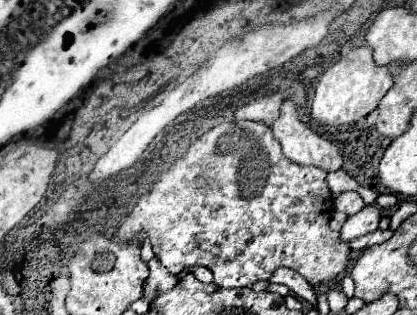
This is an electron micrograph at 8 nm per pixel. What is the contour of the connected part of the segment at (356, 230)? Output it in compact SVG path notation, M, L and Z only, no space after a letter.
M365 205L363 211L359 211L359 215L353 215L345 221L343 229L341 229L341 241L349 243L353 239L359 239L371 231L375 231L379 227L379 219L381 219L381 211L377 205Z

